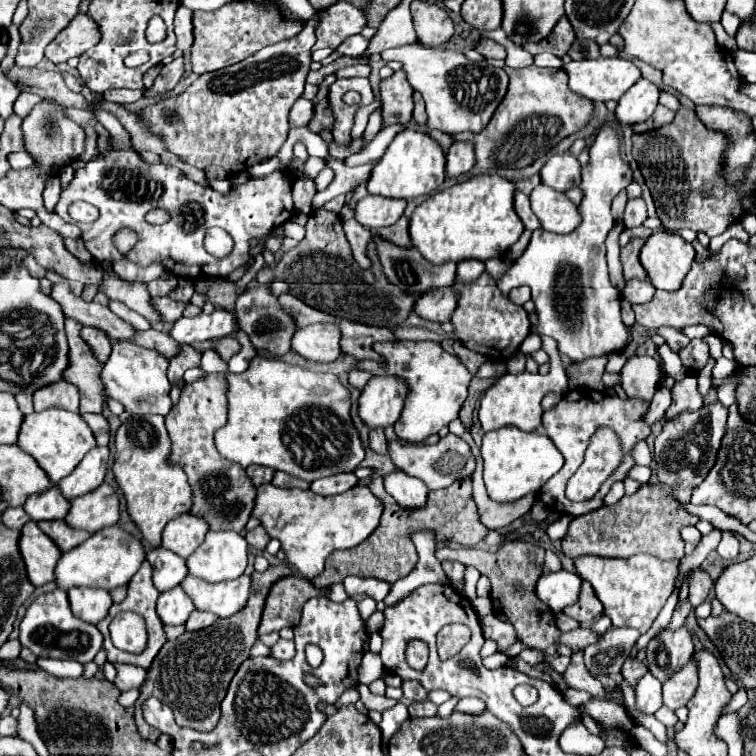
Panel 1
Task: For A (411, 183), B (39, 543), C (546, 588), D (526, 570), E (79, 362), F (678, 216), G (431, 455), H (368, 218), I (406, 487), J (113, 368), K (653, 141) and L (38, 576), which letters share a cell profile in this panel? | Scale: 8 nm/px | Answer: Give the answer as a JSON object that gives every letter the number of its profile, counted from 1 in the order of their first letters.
{"A":1,"B":2,"C":3,"D":4,"E":5,"F":6,"G":7,"H":8,"I":9,"J":10,"K":6,"L":2}

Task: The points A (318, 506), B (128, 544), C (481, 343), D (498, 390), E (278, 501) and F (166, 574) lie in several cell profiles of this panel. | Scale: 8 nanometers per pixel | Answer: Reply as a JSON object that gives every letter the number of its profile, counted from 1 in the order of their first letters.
{"A":1,"B":2,"C":3,"D":4,"E":1,"F":5}

